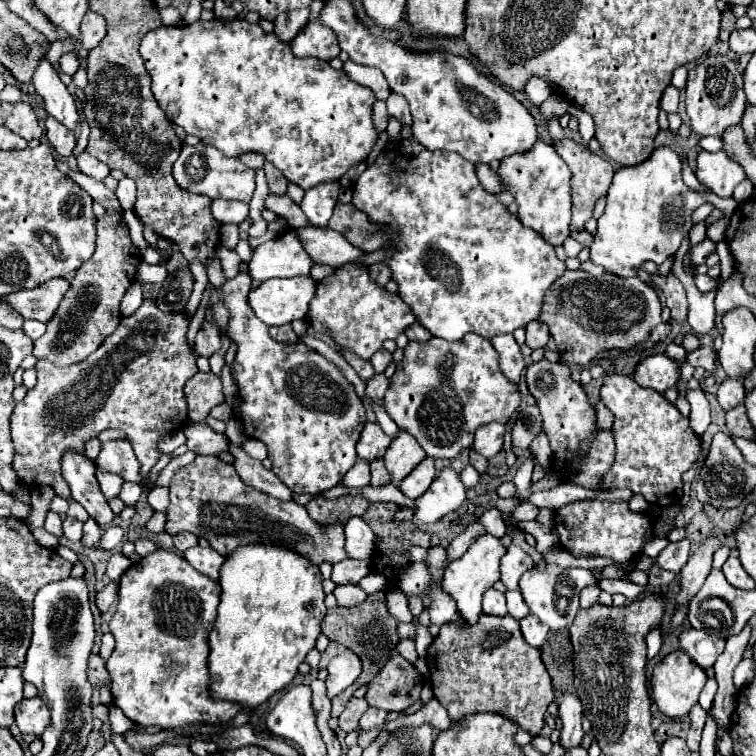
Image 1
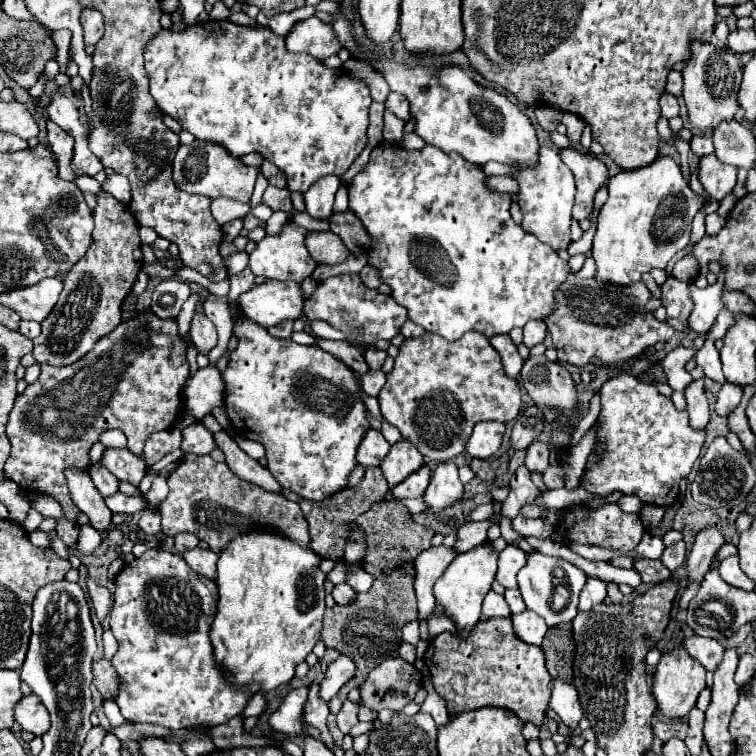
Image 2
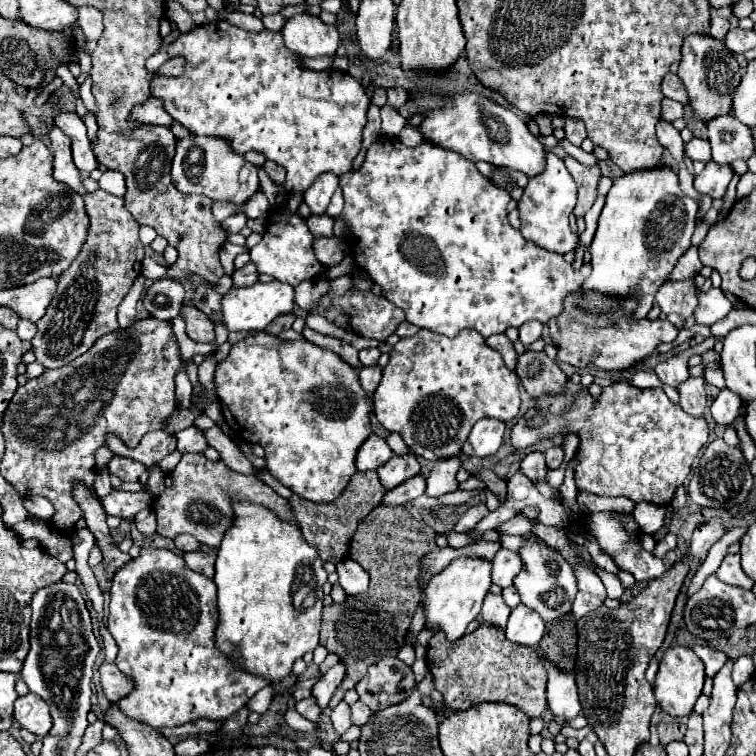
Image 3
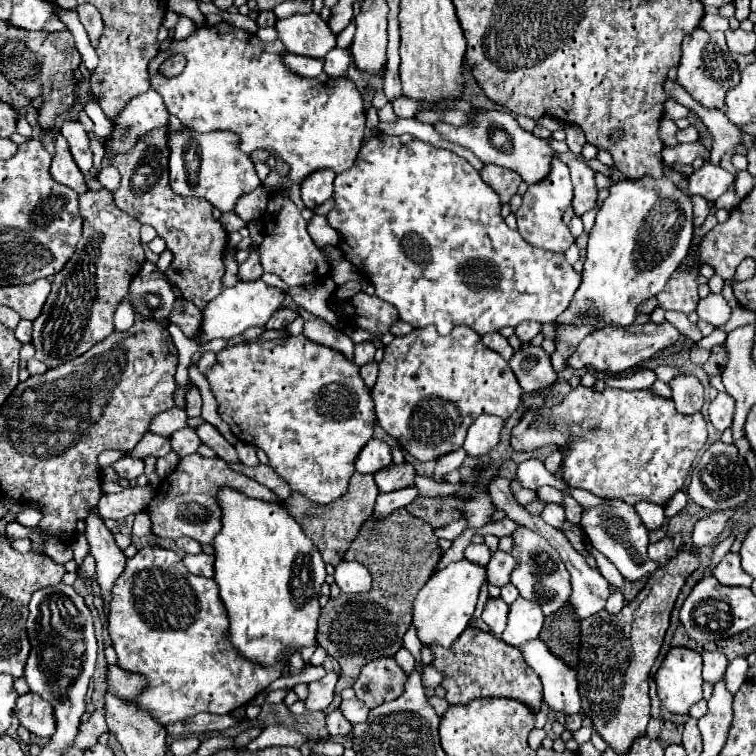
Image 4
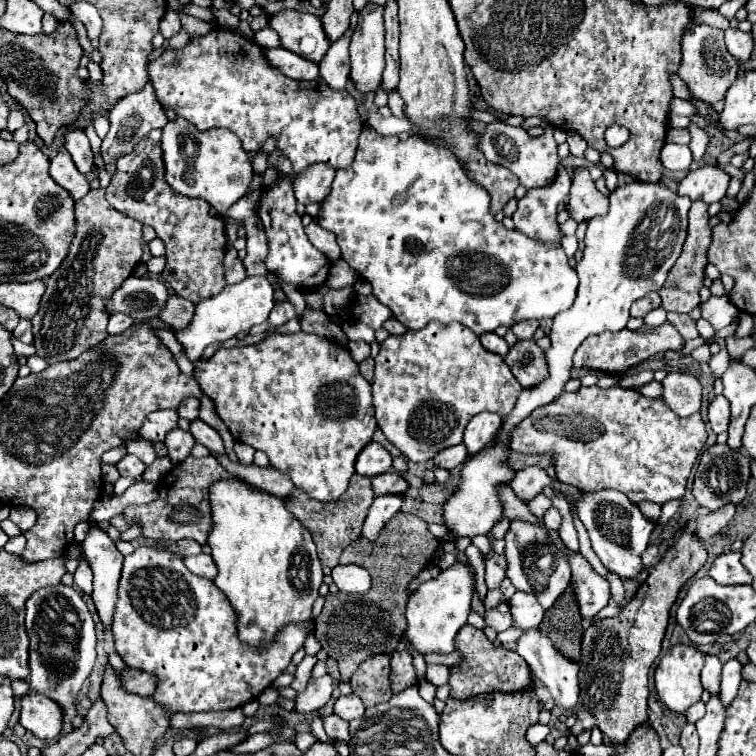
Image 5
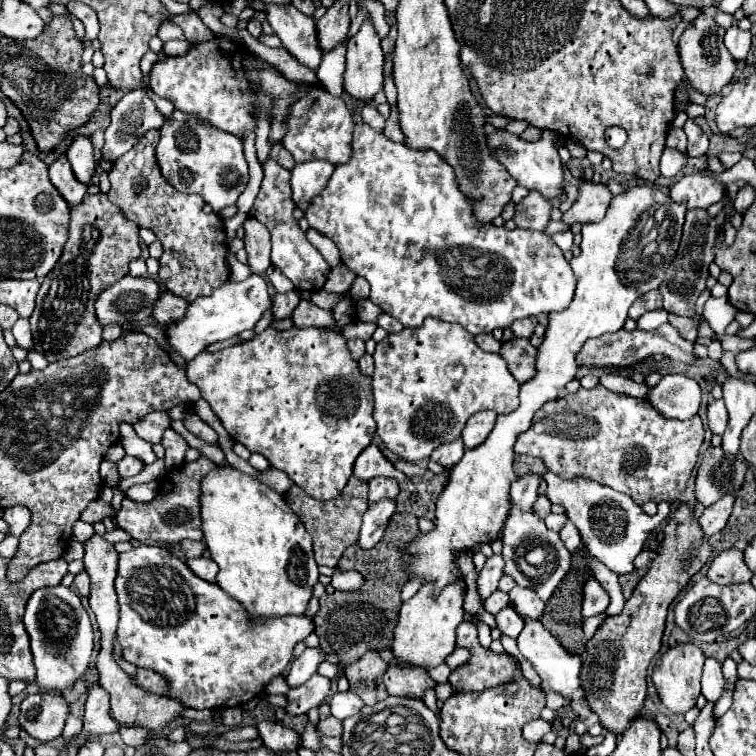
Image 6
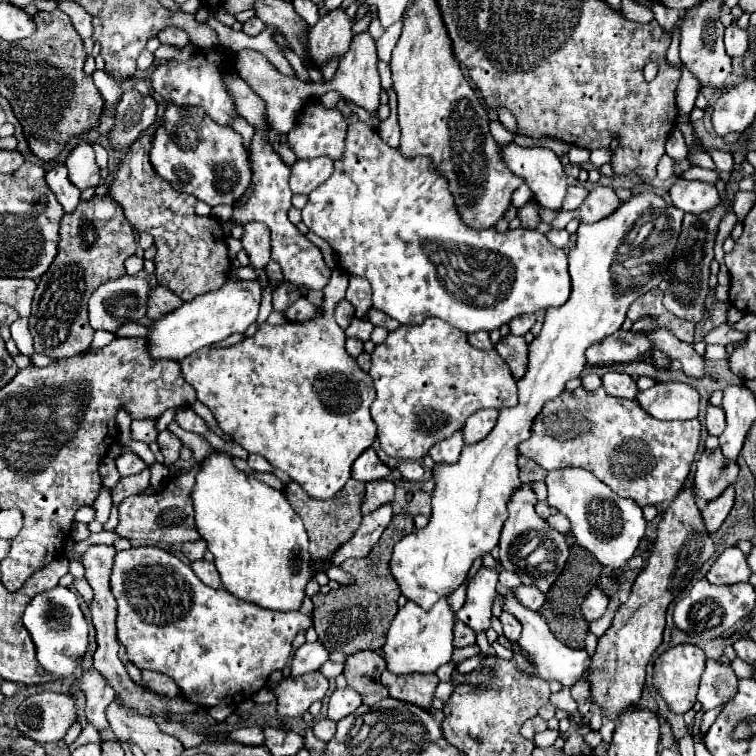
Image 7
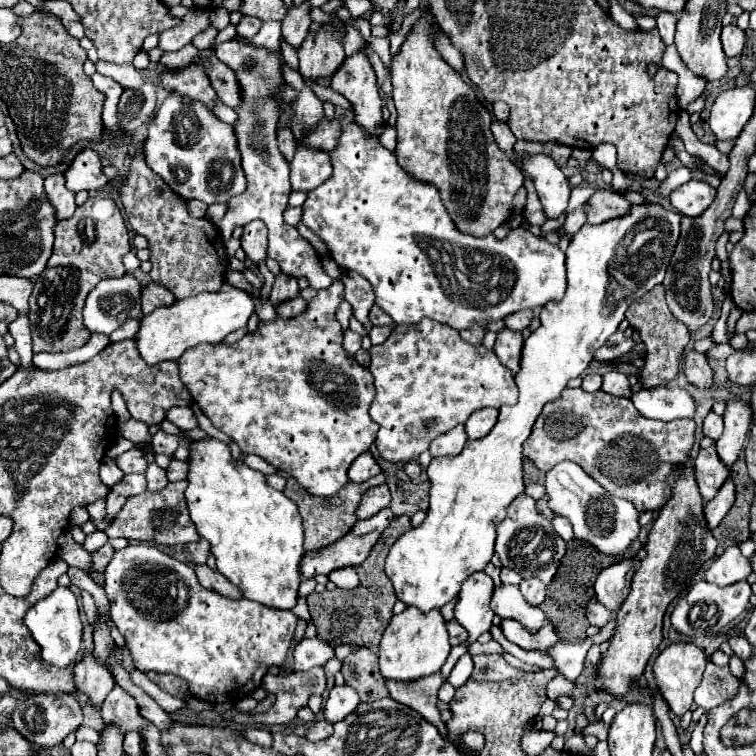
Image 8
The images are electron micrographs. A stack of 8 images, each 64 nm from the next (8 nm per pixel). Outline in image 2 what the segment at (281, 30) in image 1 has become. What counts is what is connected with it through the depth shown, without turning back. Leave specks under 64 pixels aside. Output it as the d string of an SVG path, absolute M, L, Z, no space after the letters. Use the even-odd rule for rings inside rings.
M304 6L304 8L292 10L292 12L282 12L282 14L276 14L276 16L272 16L272 18L268 20L268 28L270 28L274 34L286 38L298 22L306 20L306 18L312 16L312 14L314 14L314 6Z

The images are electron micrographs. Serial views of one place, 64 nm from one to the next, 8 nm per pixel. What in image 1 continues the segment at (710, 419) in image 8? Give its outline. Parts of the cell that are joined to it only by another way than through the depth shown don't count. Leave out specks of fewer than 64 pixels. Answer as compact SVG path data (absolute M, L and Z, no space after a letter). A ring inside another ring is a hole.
M740 376L738 378L726 378L718 386L718 392L716 392L718 402L720 402L720 406L724 410L730 410L730 408L742 404L744 394L746 394L746 390L744 390L744 378L740 378Z

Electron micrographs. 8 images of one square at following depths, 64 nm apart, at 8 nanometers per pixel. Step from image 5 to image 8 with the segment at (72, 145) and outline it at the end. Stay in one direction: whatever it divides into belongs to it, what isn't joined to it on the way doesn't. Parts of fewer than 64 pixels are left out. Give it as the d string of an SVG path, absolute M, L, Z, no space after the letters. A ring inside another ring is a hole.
M82 148L66 170L66 184L72 192L98 190L108 182L102 174L102 164L92 148Z

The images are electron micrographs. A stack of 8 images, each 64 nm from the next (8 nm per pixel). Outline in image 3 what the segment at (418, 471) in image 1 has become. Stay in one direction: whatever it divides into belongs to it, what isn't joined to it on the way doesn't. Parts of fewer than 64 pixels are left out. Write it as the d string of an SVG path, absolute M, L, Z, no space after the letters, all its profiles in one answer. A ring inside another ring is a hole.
M418 474L418 476L412 476L410 480L406 480L404 484L388 490L384 494L384 500L382 504L386 506L396 506L396 504L408 504L410 500L418 498L424 494L424 488L426 488L426 476L424 474Z

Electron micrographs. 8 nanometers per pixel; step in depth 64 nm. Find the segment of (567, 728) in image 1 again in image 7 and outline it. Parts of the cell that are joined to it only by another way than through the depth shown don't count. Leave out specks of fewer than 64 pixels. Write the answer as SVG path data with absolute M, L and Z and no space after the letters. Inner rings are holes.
M506 594L504 610L512 612L520 620L522 634L518 638L518 644L534 660L534 668L538 670L538 676L544 678L546 682L558 682L562 688L572 688L584 674L584 660L588 658L586 652L584 650L572 650L572 648L564 646L560 640L556 640L556 636L550 632L548 624L540 618L540 614L528 612L526 608L522 608L522 604L516 604L516 598L512 594Z

